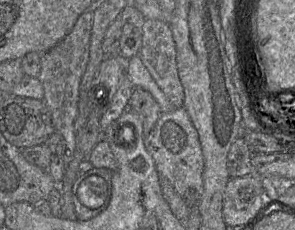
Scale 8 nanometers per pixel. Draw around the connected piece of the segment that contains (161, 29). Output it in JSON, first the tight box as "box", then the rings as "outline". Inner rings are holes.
{"box":[139,19,184,107],"outline":[[[145,19],[141,24],[142,44],[139,56],[149,73],[175,107],[183,107],[184,88],[179,78],[176,45],[170,24]]]}

